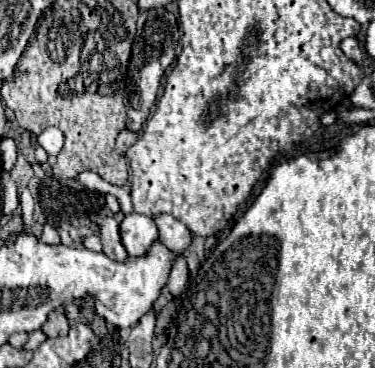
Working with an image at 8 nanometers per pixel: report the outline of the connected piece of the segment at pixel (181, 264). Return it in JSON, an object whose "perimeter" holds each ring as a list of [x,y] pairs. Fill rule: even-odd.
{"perimeter":[[[180,256],[178,262],[174,264],[174,270],[170,272],[168,292],[170,292],[174,298],[178,298],[178,296],[186,290],[186,282],[188,282],[188,268],[186,268],[184,256]]]}

